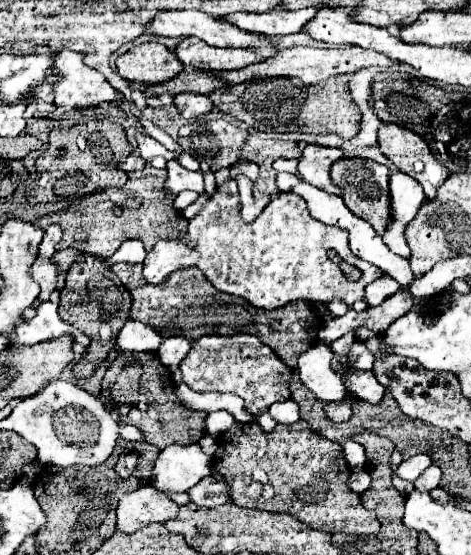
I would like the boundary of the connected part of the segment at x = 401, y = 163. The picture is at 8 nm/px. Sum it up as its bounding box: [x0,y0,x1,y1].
[378,123,450,201]

